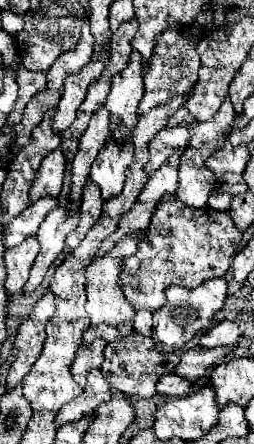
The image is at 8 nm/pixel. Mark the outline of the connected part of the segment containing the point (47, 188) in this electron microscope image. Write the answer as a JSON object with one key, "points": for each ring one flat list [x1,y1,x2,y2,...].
{"points":[[60,148,56,152,50,152,42,160,40,170,30,186,30,204,34,204,34,200,40,200,42,196,54,196,54,198,60,196,64,168,66,168,66,158]]}

